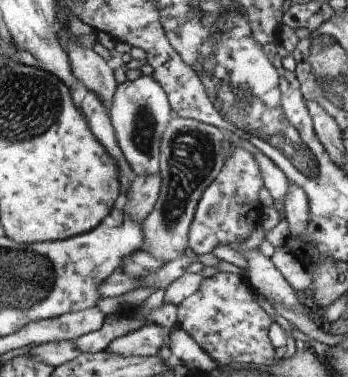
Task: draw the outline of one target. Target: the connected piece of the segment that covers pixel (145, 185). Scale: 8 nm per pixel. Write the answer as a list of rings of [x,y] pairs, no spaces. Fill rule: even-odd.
[[[161,174],[134,176],[129,187],[128,197],[124,197],[121,201],[125,215],[142,224],[155,210],[162,186],[163,177]]]

